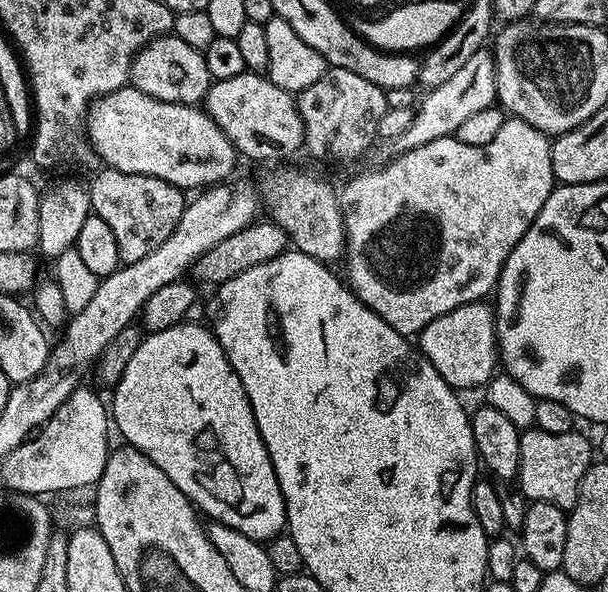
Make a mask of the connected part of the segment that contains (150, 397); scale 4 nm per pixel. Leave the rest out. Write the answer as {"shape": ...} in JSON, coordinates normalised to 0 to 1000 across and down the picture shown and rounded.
{"shape":[[[299,544],[275,557],[245,561],[215,611],[209,611],[209,625],[202,625],[202,639],[183,657],[183,669],[183,716],[191,728],[192,723],[199,728],[206,742],[201,745],[242,767],[301,828],[319,858],[345,872],[345,880],[380,889],[380,895],[393,895],[393,902],[431,916],[442,916],[470,897],[459,807],[452,807],[452,787],[446,787],[413,679],[367,584],[336,546]]]}

